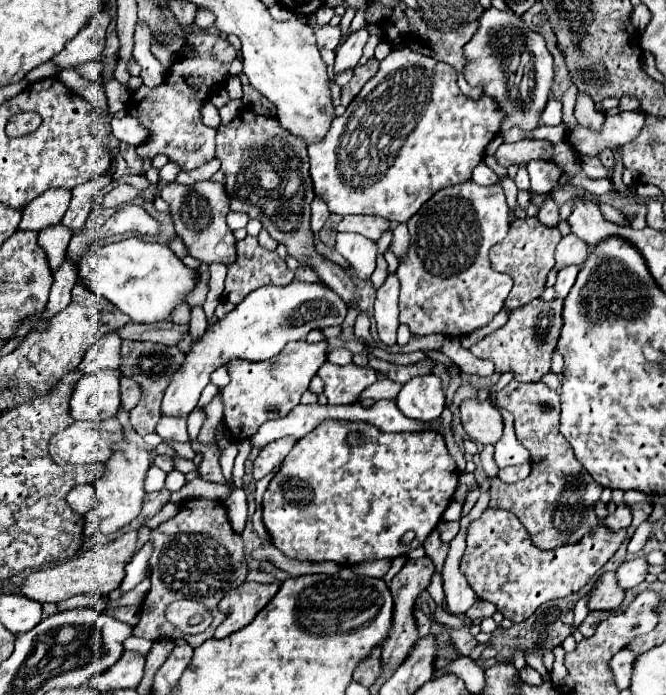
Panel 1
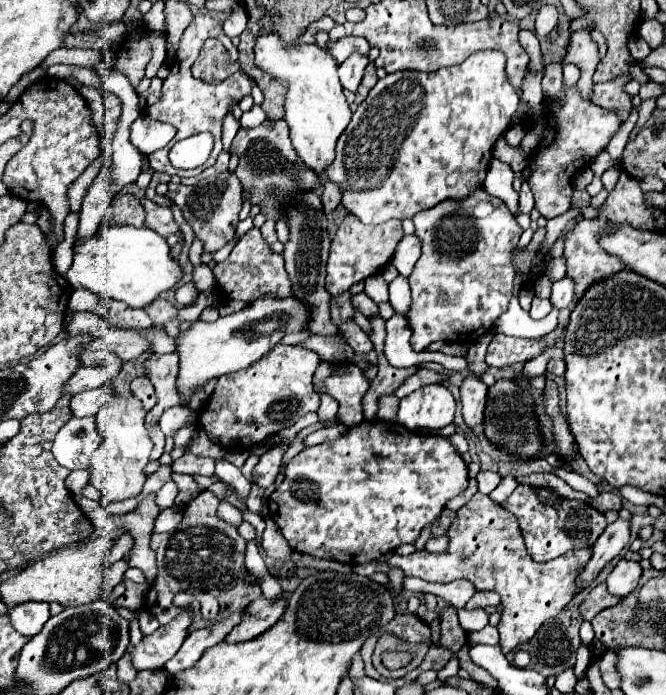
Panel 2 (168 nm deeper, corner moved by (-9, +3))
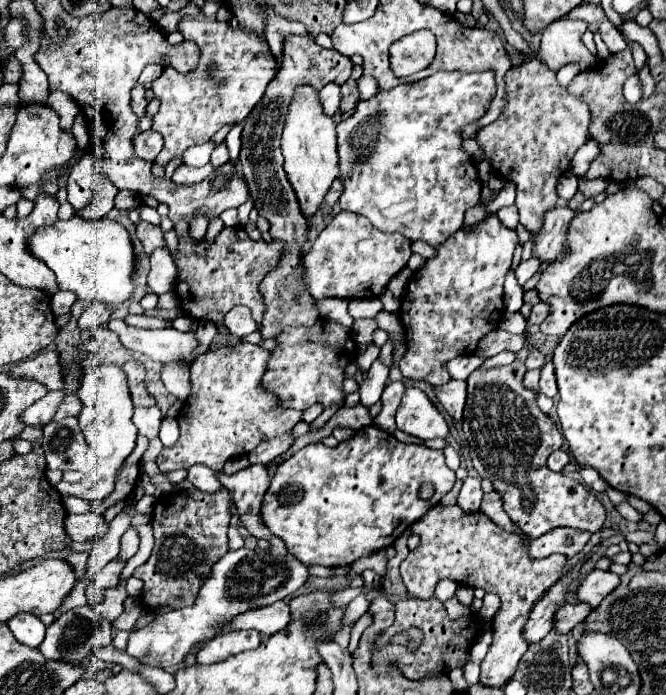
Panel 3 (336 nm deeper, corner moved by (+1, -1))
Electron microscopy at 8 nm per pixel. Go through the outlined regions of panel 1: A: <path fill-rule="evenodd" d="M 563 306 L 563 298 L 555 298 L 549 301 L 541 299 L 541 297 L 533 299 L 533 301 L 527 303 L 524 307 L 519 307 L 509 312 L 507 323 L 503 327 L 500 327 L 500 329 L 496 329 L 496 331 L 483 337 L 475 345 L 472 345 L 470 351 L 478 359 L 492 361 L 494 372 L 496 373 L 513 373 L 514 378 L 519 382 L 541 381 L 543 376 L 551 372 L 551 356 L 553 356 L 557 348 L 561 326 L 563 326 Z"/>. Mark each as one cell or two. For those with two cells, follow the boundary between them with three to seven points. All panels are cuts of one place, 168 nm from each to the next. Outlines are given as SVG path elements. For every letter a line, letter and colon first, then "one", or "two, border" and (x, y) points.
A: one

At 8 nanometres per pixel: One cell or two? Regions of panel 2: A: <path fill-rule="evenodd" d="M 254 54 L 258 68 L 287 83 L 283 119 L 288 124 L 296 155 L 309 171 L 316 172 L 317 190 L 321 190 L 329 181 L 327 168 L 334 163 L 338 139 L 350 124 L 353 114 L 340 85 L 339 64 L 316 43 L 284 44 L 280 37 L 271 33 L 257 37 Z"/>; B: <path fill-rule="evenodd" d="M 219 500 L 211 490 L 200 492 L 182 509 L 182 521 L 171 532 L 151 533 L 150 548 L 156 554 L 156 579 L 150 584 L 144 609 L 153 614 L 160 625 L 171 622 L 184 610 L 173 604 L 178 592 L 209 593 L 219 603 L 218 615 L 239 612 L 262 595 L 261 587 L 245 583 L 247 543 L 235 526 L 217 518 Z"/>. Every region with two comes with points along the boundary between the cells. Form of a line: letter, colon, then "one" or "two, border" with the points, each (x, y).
A: one
B: one

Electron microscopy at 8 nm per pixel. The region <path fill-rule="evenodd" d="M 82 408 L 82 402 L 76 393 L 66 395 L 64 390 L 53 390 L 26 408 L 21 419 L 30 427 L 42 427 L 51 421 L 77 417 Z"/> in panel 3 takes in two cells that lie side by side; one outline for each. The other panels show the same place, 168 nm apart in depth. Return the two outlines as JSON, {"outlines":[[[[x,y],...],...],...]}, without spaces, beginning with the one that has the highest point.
{"outlines":[[[[64,390],[48,391],[43,398],[39,398],[26,408],[21,416],[23,423],[30,427],[42,427],[53,421],[54,414],[56,414],[59,404],[62,404],[64,397],[66,397]]],[[[67,394],[62,401],[62,404],[59,404],[56,414],[54,414],[53,421],[60,421],[64,418],[77,417],[79,416],[80,411],[82,411],[83,405],[78,395]]]]}

